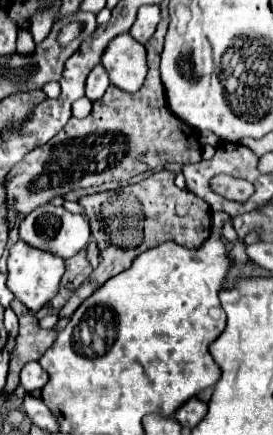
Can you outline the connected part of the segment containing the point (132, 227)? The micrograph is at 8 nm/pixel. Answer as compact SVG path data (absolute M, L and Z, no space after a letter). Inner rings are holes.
M163 169L137 185L127 185L115 191L81 197L79 203L83 205L91 221L91 235L95 237L101 249L101 261L99 267L71 295L71 299L59 311L59 317L71 317L87 297L91 297L107 279L129 269L133 259L143 251L153 249L165 241L179 241L183 243L183 247L189 249L197 249L205 243L211 233L211 209L203 199L199 199L191 191L179 189L173 179L175 173ZM181 231L183 241L179 239Z

